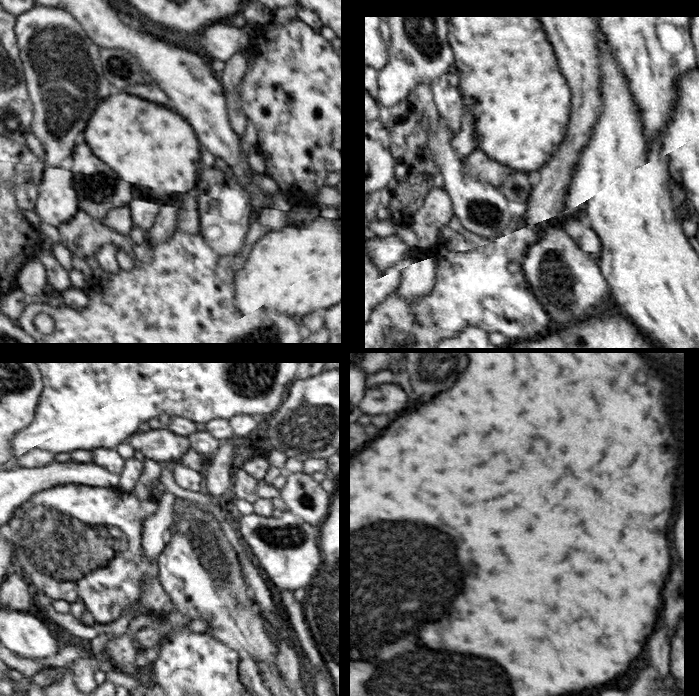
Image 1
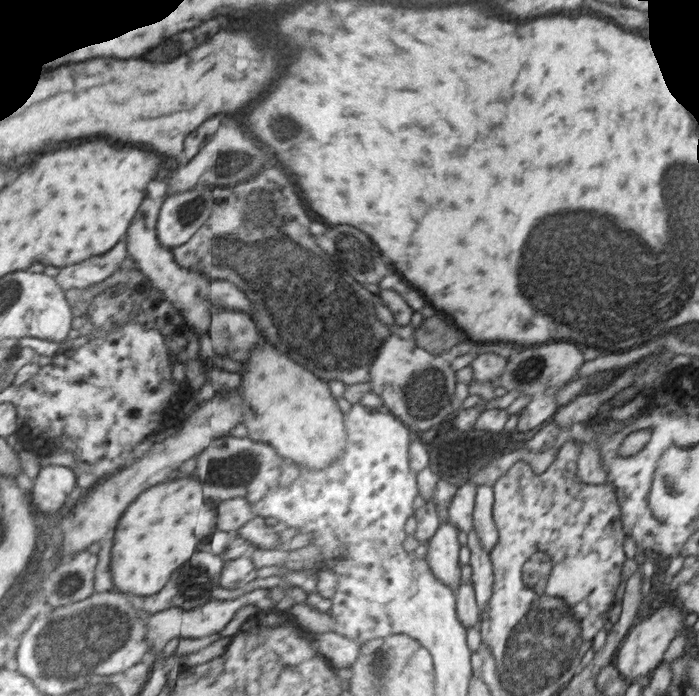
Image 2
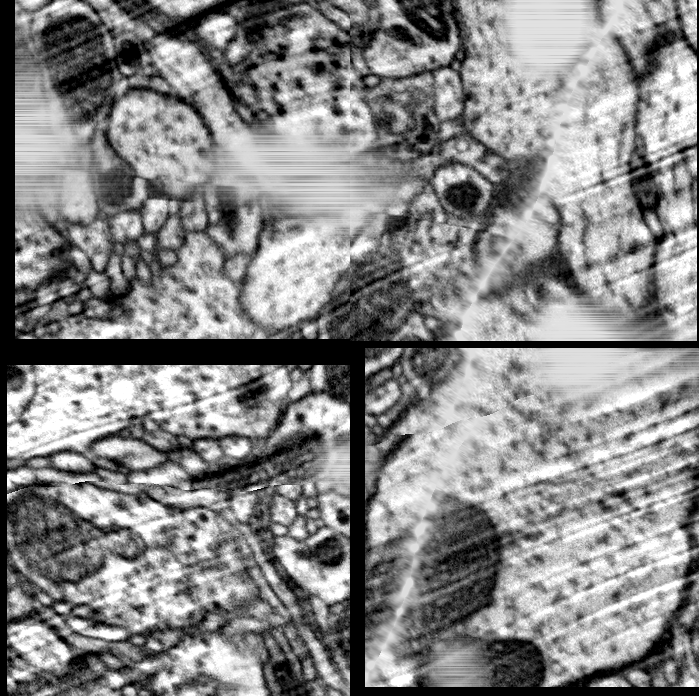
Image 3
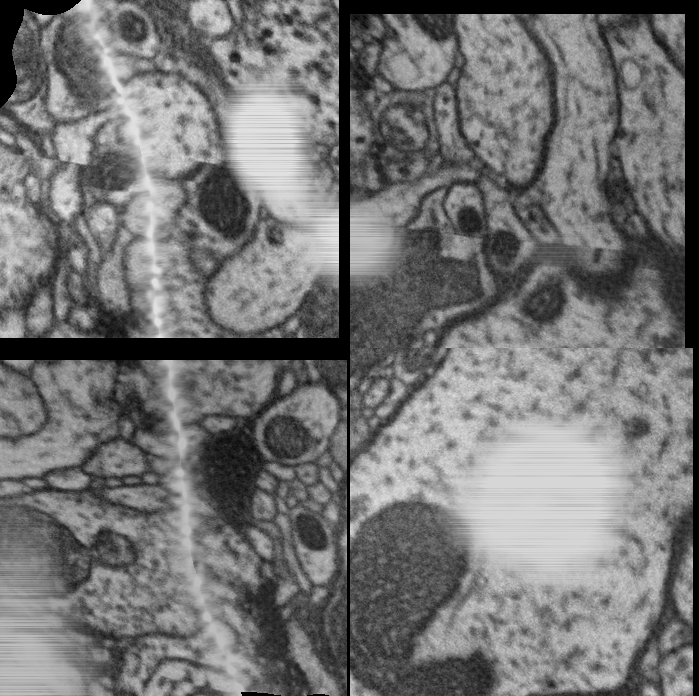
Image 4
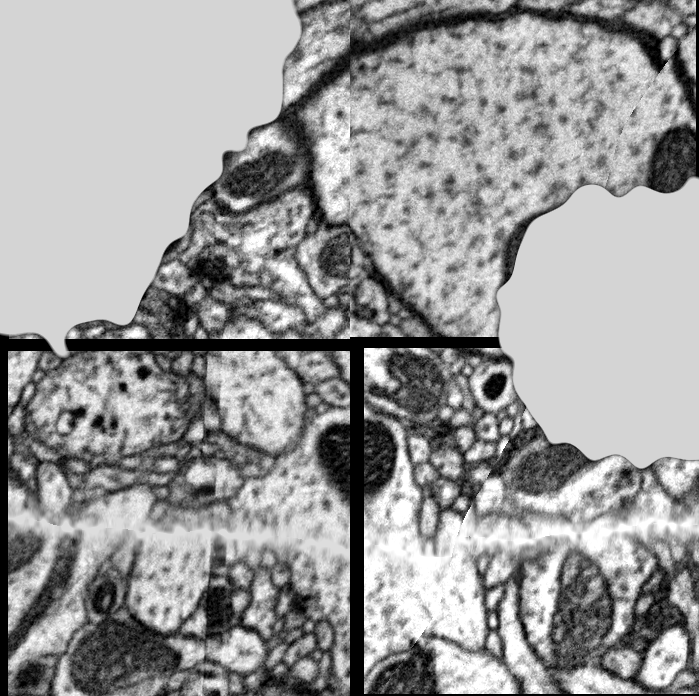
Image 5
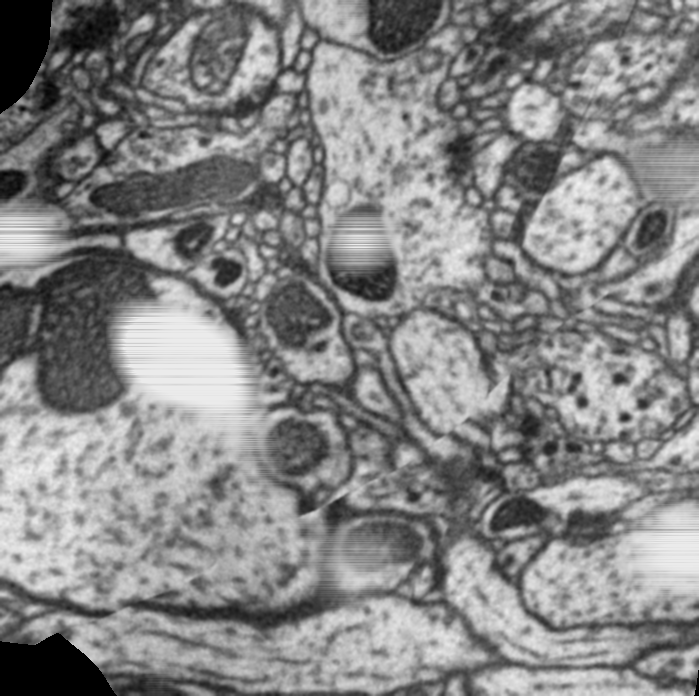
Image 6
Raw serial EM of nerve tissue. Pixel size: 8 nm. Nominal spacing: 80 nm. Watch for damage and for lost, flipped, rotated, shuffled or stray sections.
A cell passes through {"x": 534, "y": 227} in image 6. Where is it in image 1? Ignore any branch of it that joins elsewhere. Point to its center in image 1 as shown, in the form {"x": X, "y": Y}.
{"x": 152, "y": 147}

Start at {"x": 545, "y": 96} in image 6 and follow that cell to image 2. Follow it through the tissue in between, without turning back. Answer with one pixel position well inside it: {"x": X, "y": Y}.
{"x": 210, "y": 617}

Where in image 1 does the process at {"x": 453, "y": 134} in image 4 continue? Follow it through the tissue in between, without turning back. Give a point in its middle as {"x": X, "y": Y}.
{"x": 447, "y": 101}

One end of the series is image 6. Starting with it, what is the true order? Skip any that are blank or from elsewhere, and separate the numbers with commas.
6, 5, 1, 3, 2, 4

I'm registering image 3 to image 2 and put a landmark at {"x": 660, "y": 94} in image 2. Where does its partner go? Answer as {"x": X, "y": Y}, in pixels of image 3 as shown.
{"x": 605, "y": 650}

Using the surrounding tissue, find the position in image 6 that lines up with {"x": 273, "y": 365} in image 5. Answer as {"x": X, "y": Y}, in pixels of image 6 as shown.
{"x": 413, "y": 379}

